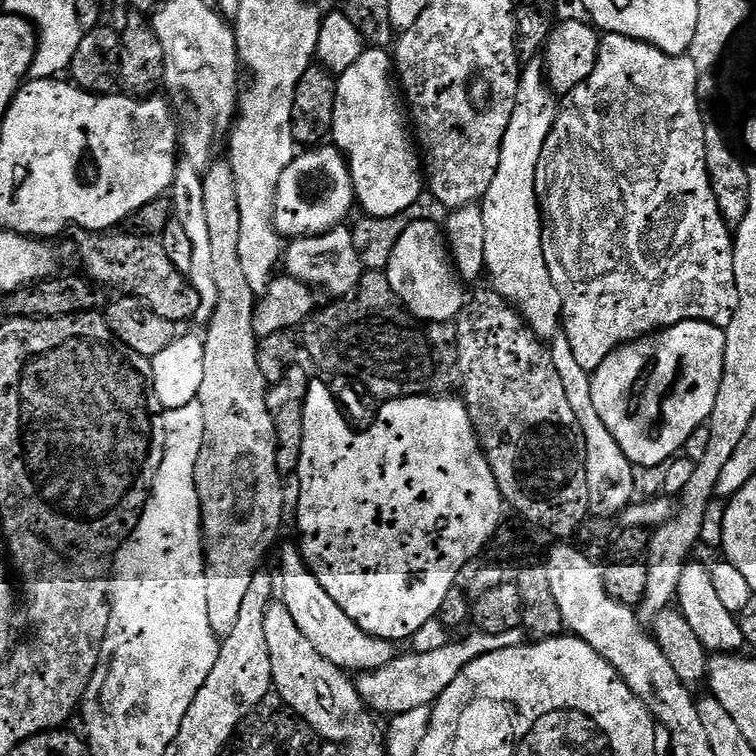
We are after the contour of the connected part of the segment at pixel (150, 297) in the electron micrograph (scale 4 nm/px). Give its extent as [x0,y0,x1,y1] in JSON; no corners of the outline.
[80,230,202,326]

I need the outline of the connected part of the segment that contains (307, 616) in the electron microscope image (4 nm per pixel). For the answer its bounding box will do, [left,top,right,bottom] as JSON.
[278,543,394,674]

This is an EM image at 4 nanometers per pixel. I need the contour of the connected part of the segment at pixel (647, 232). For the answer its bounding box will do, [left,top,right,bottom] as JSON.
[538,32,738,374]

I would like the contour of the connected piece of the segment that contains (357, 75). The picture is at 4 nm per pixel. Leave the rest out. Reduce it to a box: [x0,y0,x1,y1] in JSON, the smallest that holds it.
[330,47,422,216]

